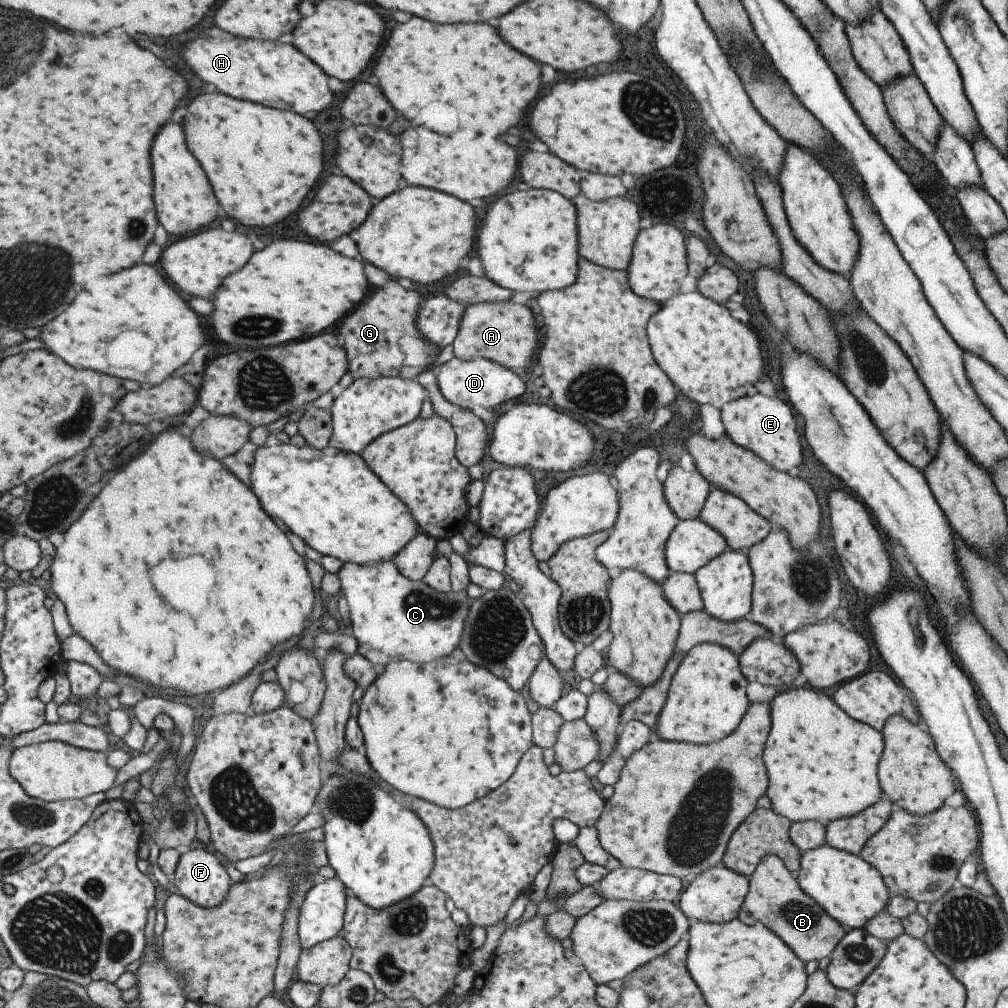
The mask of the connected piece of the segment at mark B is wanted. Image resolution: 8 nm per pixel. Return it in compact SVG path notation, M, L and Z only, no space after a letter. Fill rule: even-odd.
M765 855L747 879L748 891L736 918L746 925L761 922L804 963L809 960L818 961L830 954L847 931L801 890L796 874L793 874L778 856Z

